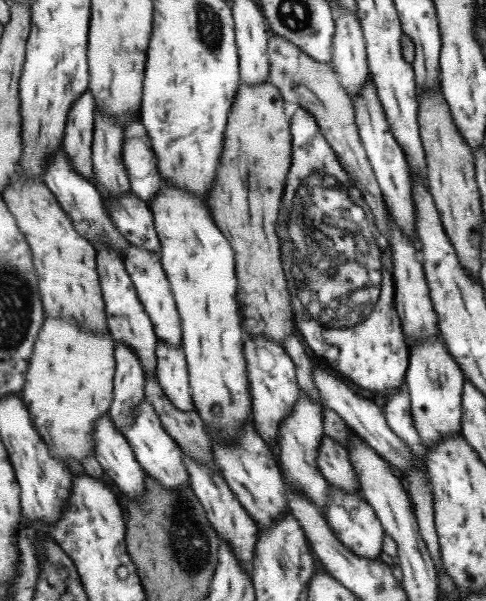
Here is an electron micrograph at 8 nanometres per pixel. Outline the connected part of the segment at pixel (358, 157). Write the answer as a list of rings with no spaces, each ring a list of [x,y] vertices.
[[[271,33],[268,52],[271,64],[270,81],[281,89],[283,96],[289,102],[307,109],[316,116],[317,123],[320,124],[324,135],[328,137],[329,144],[332,144],[337,157],[340,158],[346,172],[351,176],[355,189],[361,190],[361,195],[373,215],[379,233],[387,240],[391,248],[385,223],[387,211],[361,144],[359,126],[355,120],[354,101],[347,93],[347,89],[341,85],[341,77],[335,71],[334,65],[317,61],[311,55],[307,55],[301,47],[277,33]]]

